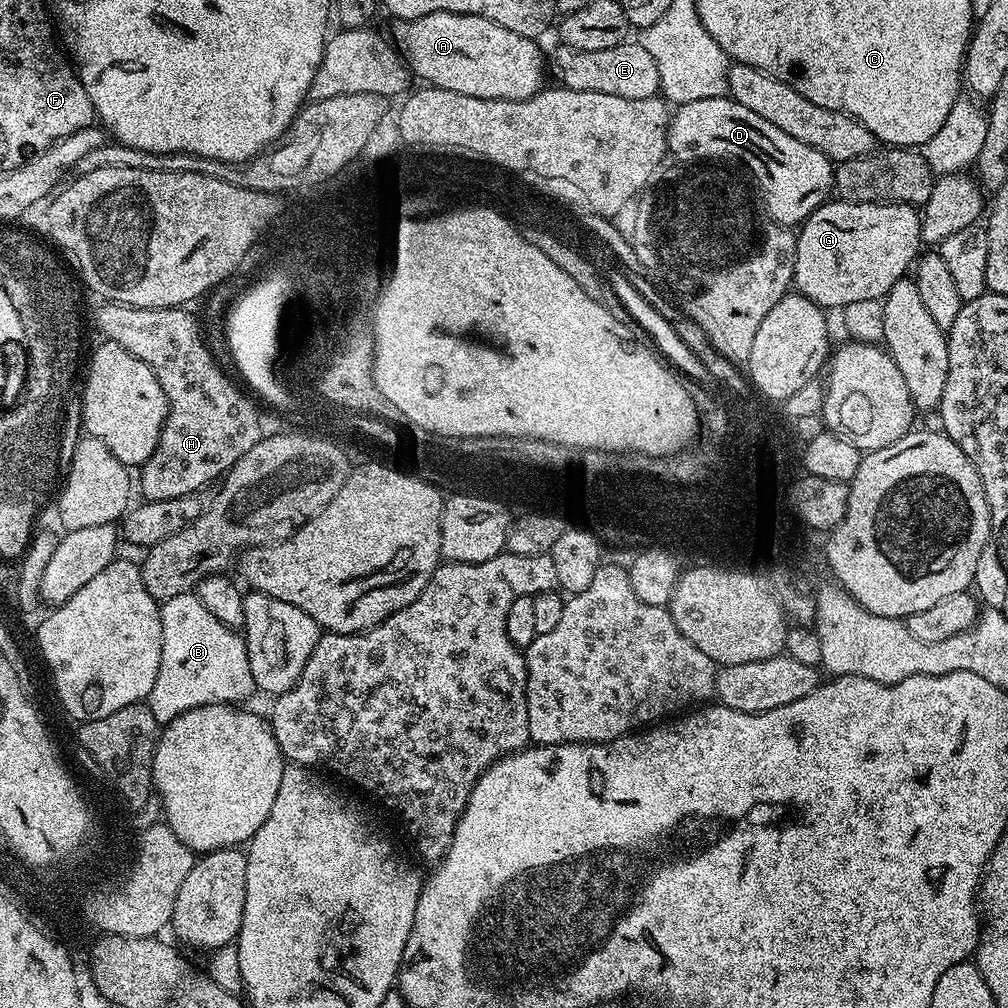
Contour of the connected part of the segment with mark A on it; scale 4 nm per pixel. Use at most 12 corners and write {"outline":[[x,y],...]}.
{"outline":[[431,12],[391,39],[425,85],[487,100],[545,87],[531,36]]}

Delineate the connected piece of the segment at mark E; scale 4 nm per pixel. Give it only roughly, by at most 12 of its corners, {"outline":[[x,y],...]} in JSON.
{"outline":[[560,42],[550,72],[570,90],[618,98],[660,92],[638,42],[574,50]]}

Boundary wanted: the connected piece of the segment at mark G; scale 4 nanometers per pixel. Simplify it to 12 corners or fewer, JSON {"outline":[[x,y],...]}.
{"outline":[[832,198],[799,225],[795,291],[883,301],[921,255],[910,204]]}

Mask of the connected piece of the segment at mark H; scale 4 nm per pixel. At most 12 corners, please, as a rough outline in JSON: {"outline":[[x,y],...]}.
{"outline":[[101,305],[168,403],[148,500],[199,493],[261,440],[187,307]]}

